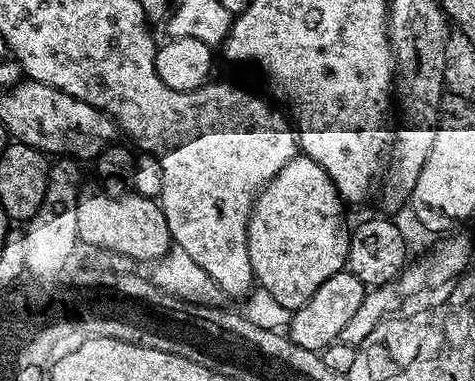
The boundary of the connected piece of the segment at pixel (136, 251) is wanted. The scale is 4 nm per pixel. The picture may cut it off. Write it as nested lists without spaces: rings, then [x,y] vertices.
[[[83,185],[76,200],[76,228],[78,241],[83,247],[95,246],[98,250],[111,250],[138,262],[153,264],[167,254],[172,245],[168,220],[164,220],[161,205],[155,199],[133,192],[105,194],[98,186]]]

